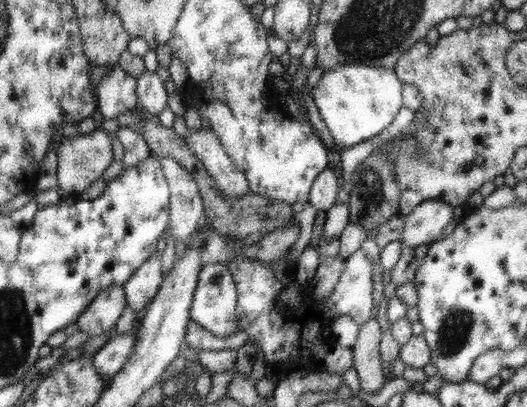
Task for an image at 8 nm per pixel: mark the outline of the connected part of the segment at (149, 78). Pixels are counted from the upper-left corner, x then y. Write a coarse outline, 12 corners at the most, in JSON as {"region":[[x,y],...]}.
{"region":[[156,72],[138,79],[139,105],[155,116],[168,106],[168,93]]}

